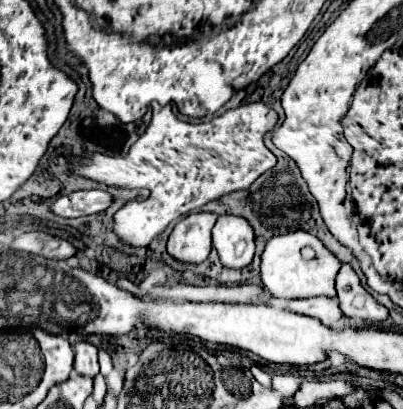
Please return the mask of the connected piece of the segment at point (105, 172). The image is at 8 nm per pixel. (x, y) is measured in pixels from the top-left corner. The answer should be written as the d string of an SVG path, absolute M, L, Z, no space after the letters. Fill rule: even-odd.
M251 101L243 103L235 109L225 111L219 117L213 117L211 121L205 123L187 123L181 121L173 109L173 105L157 105L153 103L153 119L147 127L147 131L131 145L129 153L125 157L111 157L105 153L91 153L89 157L77 155L69 161L69 171L87 179L93 179L97 183L103 183L107 187L117 187L117 189L149 189L147 199L131 199L127 201L115 215L113 215L113 233L119 237L121 243L127 243L131 247L147 247L157 235L161 235L167 225L181 215L191 213L193 209L203 207L205 203L219 199L223 195L229 195L233 191L241 191L251 187L251 183L275 167L277 159L275 155L265 147L263 135L271 131L277 123L277 113L265 105L263 101Z

